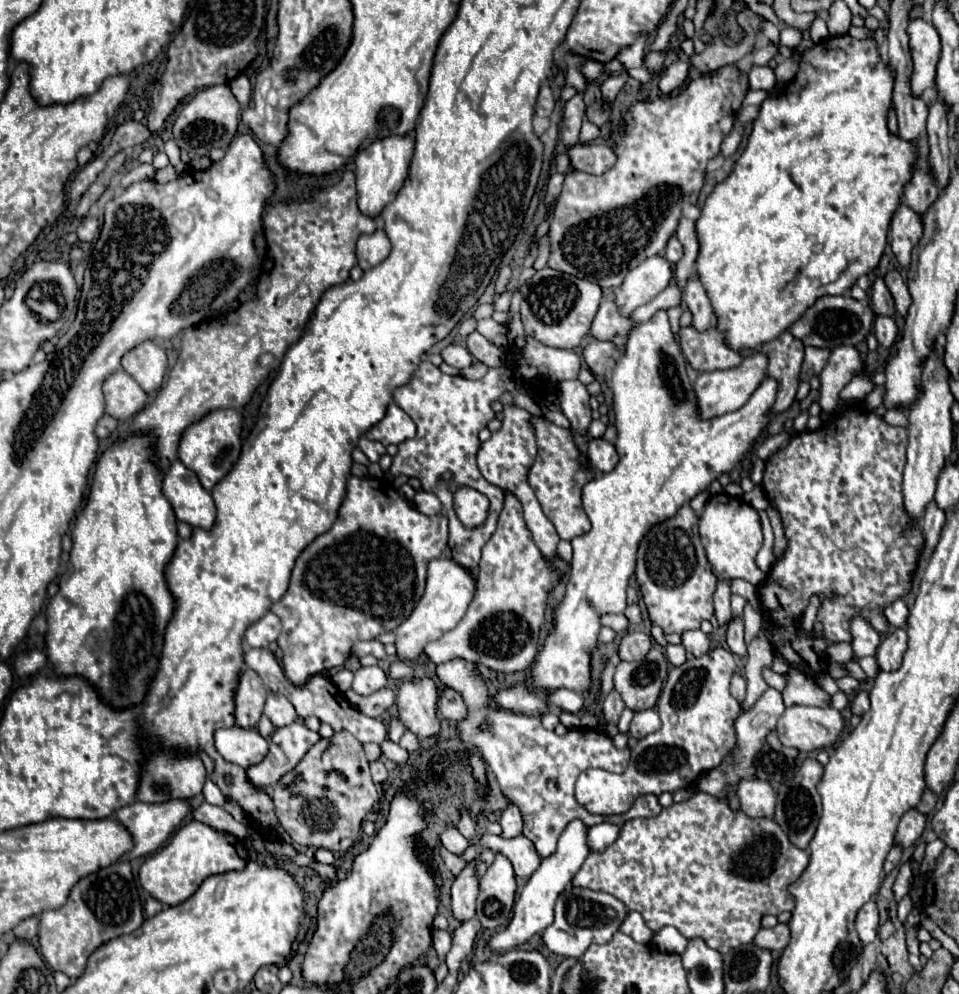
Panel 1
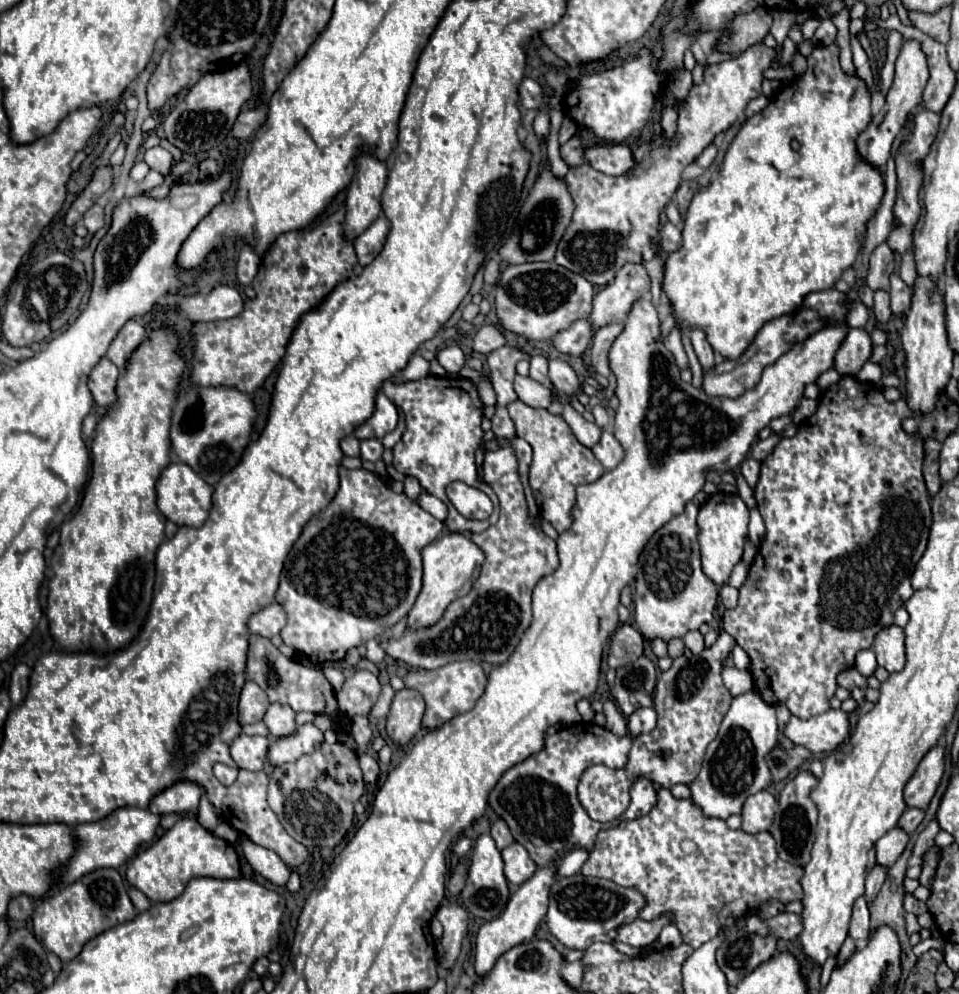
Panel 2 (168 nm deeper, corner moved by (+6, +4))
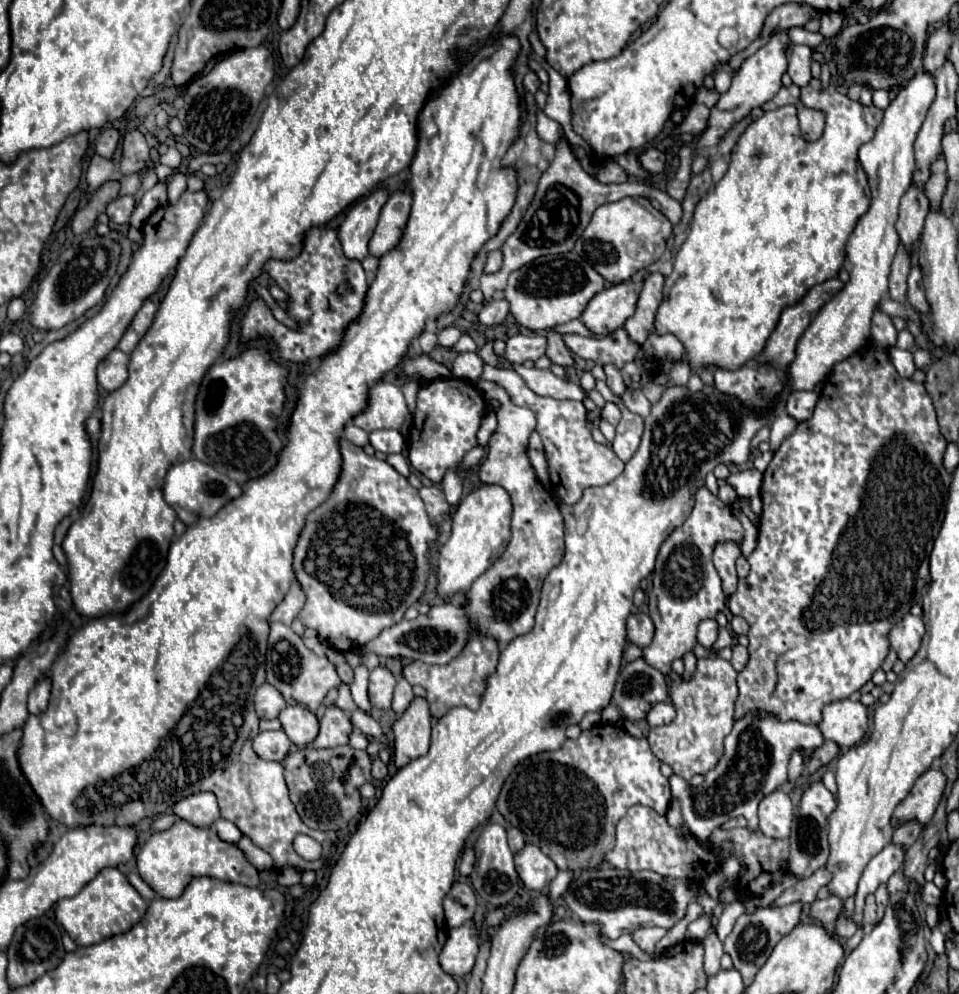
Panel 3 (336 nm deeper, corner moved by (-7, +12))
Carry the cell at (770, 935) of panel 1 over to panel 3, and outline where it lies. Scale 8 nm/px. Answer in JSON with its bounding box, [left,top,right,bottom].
[810,896,842,930]

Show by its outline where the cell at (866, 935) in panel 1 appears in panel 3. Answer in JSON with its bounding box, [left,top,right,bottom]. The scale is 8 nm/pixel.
[864,894,876,924]

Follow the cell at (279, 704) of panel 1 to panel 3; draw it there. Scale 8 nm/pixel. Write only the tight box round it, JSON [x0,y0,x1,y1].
[280,704,318,748]

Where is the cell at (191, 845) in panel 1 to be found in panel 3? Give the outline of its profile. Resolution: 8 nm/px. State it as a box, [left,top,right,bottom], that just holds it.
[136,820,260,898]

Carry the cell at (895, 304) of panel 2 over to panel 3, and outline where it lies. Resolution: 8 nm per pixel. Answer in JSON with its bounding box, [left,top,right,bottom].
[908,266,930,316]

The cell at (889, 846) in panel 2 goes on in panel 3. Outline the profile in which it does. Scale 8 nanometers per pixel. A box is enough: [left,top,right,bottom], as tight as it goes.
[854,844,904,924]

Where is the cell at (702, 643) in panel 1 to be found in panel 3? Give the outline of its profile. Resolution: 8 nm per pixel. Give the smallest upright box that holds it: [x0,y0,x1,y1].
[698,620,718,648]

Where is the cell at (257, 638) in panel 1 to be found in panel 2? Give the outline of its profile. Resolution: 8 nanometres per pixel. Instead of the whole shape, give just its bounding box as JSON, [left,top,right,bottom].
[247,602,287,638]

